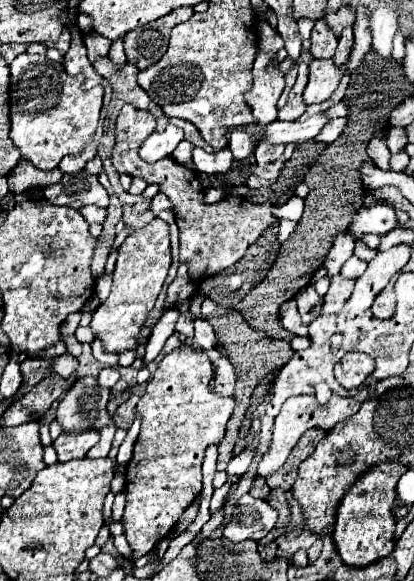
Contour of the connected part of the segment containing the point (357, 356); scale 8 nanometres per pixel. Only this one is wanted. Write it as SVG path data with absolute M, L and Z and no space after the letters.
M348 353L336 367L336 381L346 389L356 389L374 371L374 361L366 353Z

